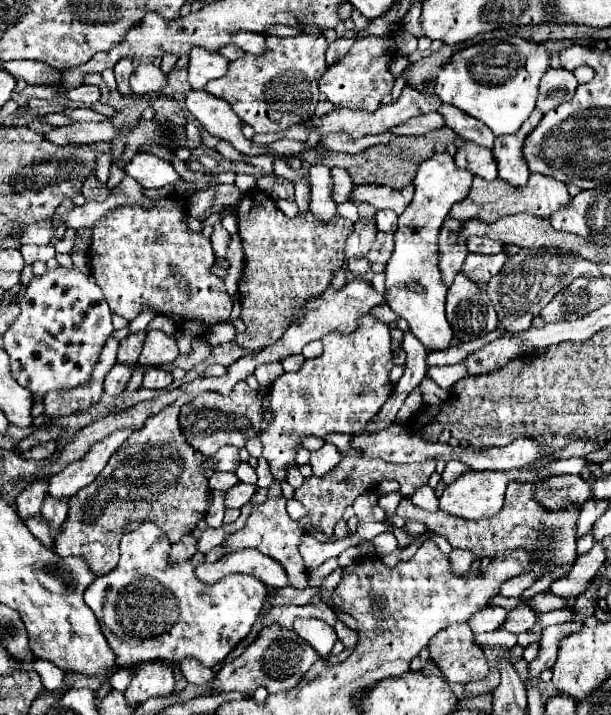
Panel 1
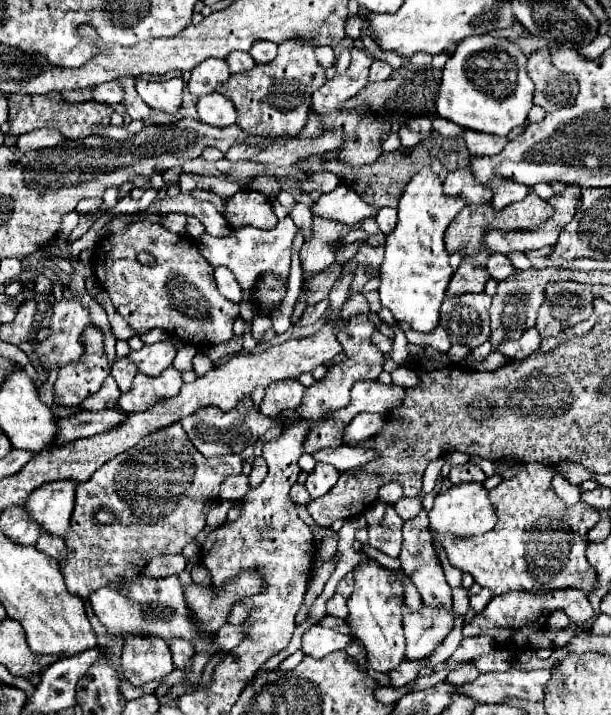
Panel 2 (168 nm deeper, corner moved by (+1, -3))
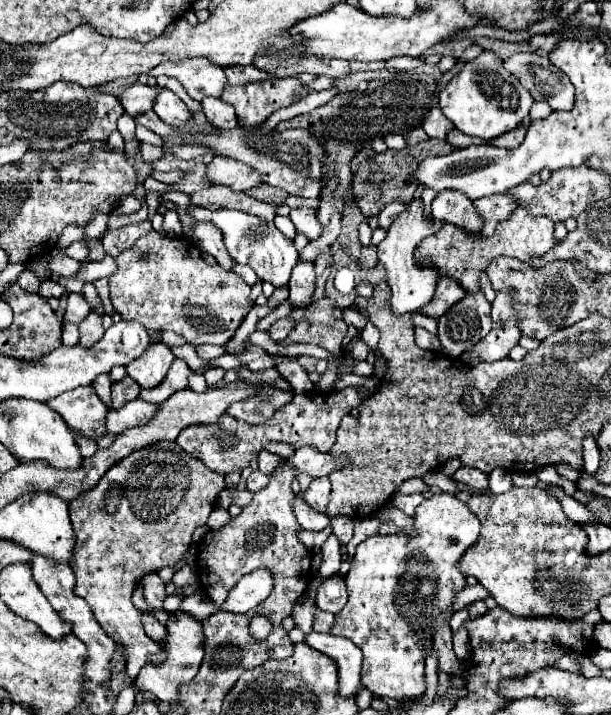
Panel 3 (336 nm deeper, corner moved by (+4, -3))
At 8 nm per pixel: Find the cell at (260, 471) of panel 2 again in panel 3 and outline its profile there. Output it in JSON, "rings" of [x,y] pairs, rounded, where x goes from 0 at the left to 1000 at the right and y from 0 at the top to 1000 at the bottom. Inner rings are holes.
{"rings":[[[426,631],[426,634],[422,634],[422,656],[426,656],[429,662],[442,664],[442,662],[448,659],[448,650],[455,648],[452,642],[458,642],[458,639],[455,639],[455,636],[445,636],[445,634],[439,634],[439,631]]]}

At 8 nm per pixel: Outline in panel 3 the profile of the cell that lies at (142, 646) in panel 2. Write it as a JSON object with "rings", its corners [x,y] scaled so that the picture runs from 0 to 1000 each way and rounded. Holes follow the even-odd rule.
{"rings":[[[259,617],[245,625],[232,625],[190,648],[173,659],[157,681],[134,690],[128,698],[115,701],[115,729],[124,748],[124,762],[118,771],[118,796],[124,804],[121,829],[134,835],[167,880],[206,910],[206,941],[223,950],[226,938],[242,927],[242,919],[259,913],[259,899],[236,888],[232,855],[216,843],[216,827],[223,813],[242,799],[262,799],[272,790],[285,790],[308,771],[314,745],[324,734],[334,734],[357,690],[370,681],[367,664],[344,659],[327,642],[318,642],[311,634],[298,631],[291,620]]]}

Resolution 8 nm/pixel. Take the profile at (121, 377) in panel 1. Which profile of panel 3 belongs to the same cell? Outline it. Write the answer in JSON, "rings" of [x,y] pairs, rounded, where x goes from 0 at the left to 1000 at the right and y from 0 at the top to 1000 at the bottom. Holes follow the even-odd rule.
{"rings":[[[154,538],[124,541],[79,561],[79,569],[105,583],[105,589],[144,614],[170,608],[170,586],[177,569],[164,561]]]}

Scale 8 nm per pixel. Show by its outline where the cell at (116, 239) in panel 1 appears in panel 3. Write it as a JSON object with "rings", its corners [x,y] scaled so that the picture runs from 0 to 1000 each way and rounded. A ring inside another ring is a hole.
{"rings":[[[249,320],[236,331],[229,331],[216,348],[200,351],[190,359],[190,371],[193,376],[187,385],[177,387],[177,393],[180,418],[196,443],[203,449],[232,452],[239,460],[285,463],[314,483],[370,483],[383,471],[383,463],[393,457],[409,429],[409,401],[390,385],[370,379],[357,368],[337,368],[331,351],[308,331],[268,331]],[[232,357],[239,357],[242,362],[232,365]]]}

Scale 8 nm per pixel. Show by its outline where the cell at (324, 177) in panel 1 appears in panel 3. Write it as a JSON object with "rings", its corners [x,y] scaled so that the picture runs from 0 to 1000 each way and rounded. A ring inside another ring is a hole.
{"rings":[[[488,365],[484,373],[481,373],[481,379],[478,379],[475,396],[471,396],[471,404],[475,404],[471,421],[478,427],[504,427],[514,401],[517,401],[514,368],[507,368],[507,365]]]}

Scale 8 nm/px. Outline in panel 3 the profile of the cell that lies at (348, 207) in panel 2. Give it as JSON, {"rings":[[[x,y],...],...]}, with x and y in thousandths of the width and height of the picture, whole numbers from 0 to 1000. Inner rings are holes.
{"rings":[[[491,290],[475,295],[475,306],[484,315],[484,323],[498,326],[507,337],[527,329],[527,315],[520,312],[520,298],[511,290]]]}

